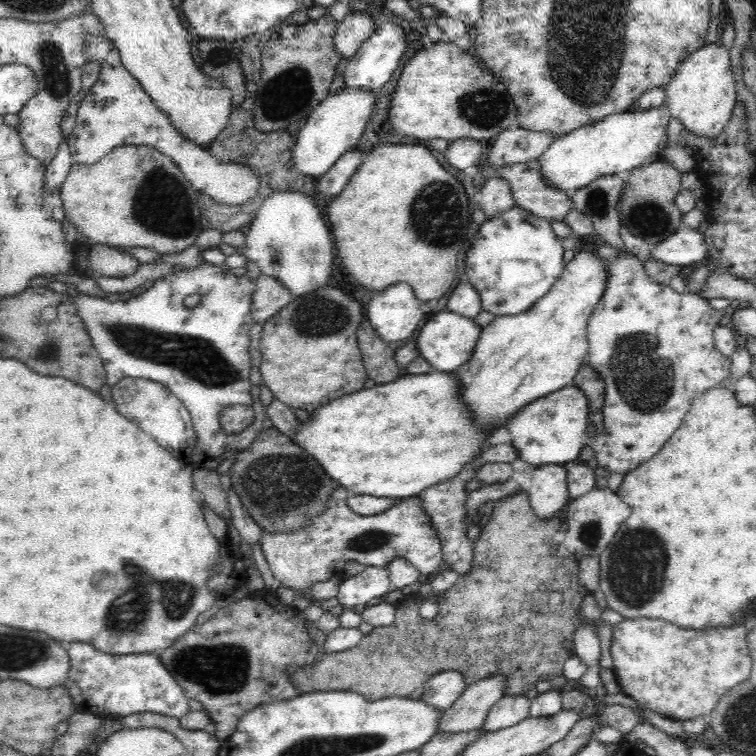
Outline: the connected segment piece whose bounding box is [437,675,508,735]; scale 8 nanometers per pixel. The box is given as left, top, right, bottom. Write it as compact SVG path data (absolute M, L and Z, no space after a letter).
M500 675L468 683L459 699L440 716L437 730L456 735L482 727L492 706L505 695L506 688L508 688L508 678L506 676L504 680Z

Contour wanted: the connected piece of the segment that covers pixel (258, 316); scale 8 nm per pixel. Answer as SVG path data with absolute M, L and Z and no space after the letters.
M260 275L256 282L252 300L251 316L255 322L264 324L270 316L276 314L283 306L293 300L289 289L280 280L271 276Z

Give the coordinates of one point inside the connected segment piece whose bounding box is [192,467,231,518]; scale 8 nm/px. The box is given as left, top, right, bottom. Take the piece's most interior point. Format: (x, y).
(206, 482)

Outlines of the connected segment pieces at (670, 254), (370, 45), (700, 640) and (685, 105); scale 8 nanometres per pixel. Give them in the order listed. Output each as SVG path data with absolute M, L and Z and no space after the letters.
M683 223L650 250L651 257L657 258L659 262L678 267L694 265L708 256L704 235Z
M390 19L382 22L370 33L370 36L360 45L356 55L350 58L345 70L345 88L353 88L353 90L376 91L380 90L383 84L392 78L392 73L398 66L398 61L404 56L406 52L406 33L398 23L392 23Z
M625 618L615 624L613 628L609 651L613 660L616 680L621 692L626 696L630 696L643 707L648 707L672 720L684 721L703 718L708 722L712 710L716 708L717 701L732 686L740 684L740 680L746 680L748 672L752 670L746 636L748 636L748 630L744 624L734 624L732 628L698 631L678 627L665 622L664 619Z
M716 41L703 45L679 64L675 75L664 87L667 96L665 105L672 118L680 119L685 130L693 132L695 136L712 140L722 134L728 119L731 118L737 101L737 90L729 51Z

